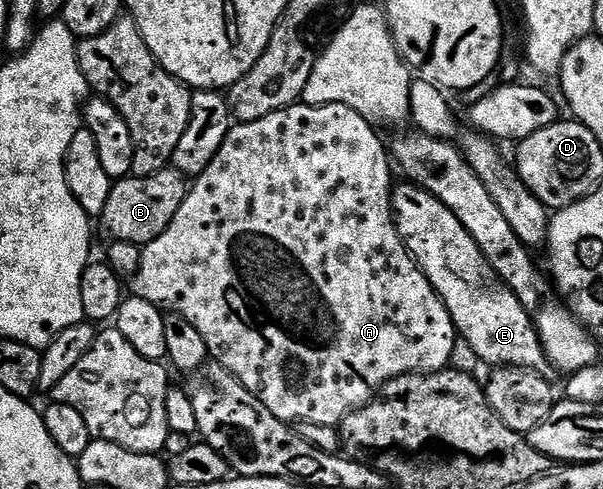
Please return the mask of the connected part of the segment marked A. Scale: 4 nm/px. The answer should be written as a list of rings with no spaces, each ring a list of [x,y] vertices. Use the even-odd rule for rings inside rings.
[[[328,102],[325,106],[294,104],[285,110],[271,112],[271,116],[263,116],[263,120],[234,125],[211,164],[196,175],[189,195],[183,200],[179,212],[175,212],[171,224],[160,236],[144,243],[141,267],[131,278],[132,293],[136,297],[187,316],[187,320],[199,328],[199,336],[203,336],[209,349],[209,358],[224,370],[231,371],[280,422],[340,427],[341,421],[352,410],[360,410],[374,401],[375,394],[369,390],[376,386],[377,389],[384,387],[386,382],[401,374],[444,370],[452,363],[449,361],[457,342],[459,346],[456,324],[425,273],[409,254],[397,231],[397,223],[393,221],[393,195],[389,182],[391,154],[386,143],[384,146],[373,130],[376,130],[374,123],[359,116],[355,108],[347,108],[338,102]],[[241,346],[253,346],[253,367],[250,370],[241,366]]]

